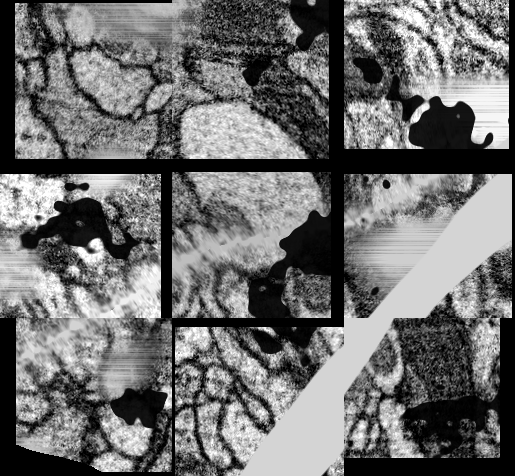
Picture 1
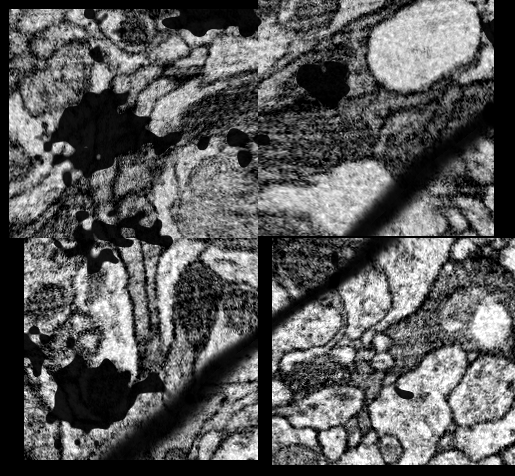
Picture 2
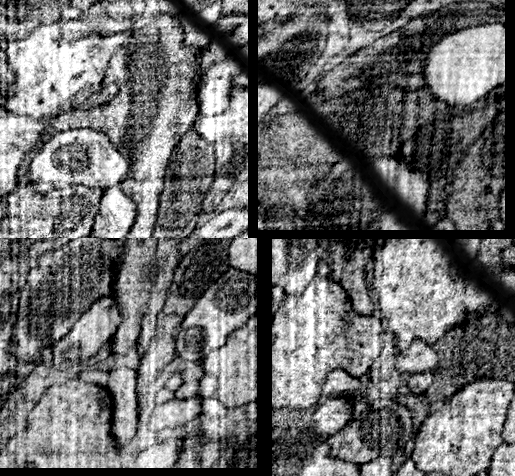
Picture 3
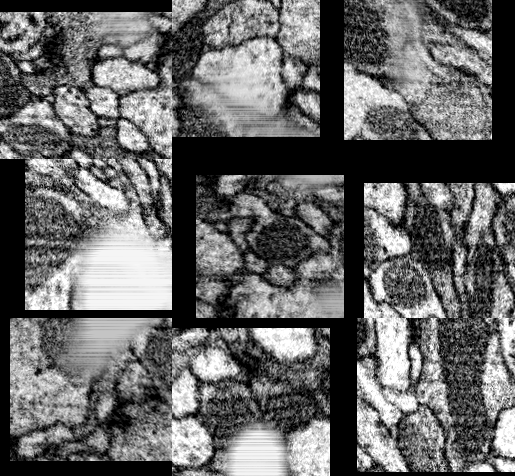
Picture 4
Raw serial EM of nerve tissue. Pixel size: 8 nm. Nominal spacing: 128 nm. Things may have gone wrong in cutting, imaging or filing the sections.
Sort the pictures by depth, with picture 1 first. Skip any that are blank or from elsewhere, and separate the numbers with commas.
1, 2, 3, 4

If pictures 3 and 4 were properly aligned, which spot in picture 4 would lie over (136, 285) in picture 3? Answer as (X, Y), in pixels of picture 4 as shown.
(492, 273)

